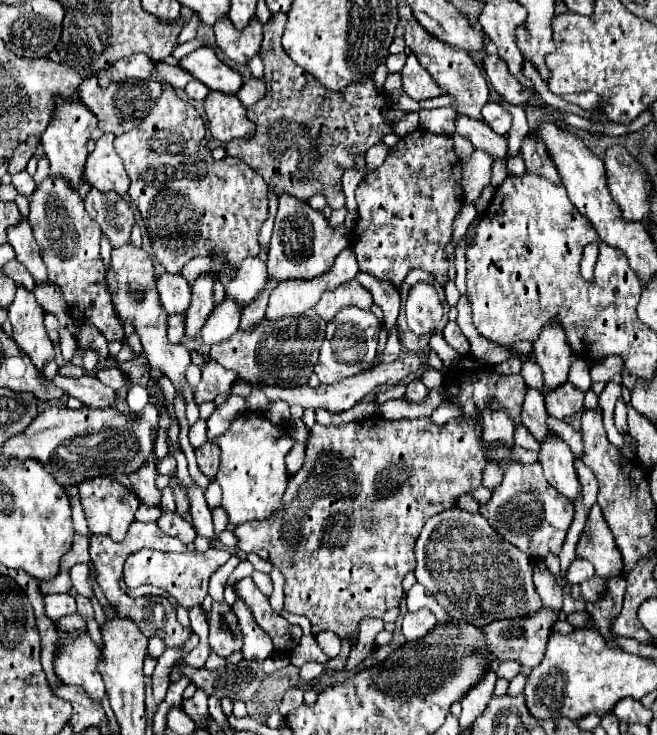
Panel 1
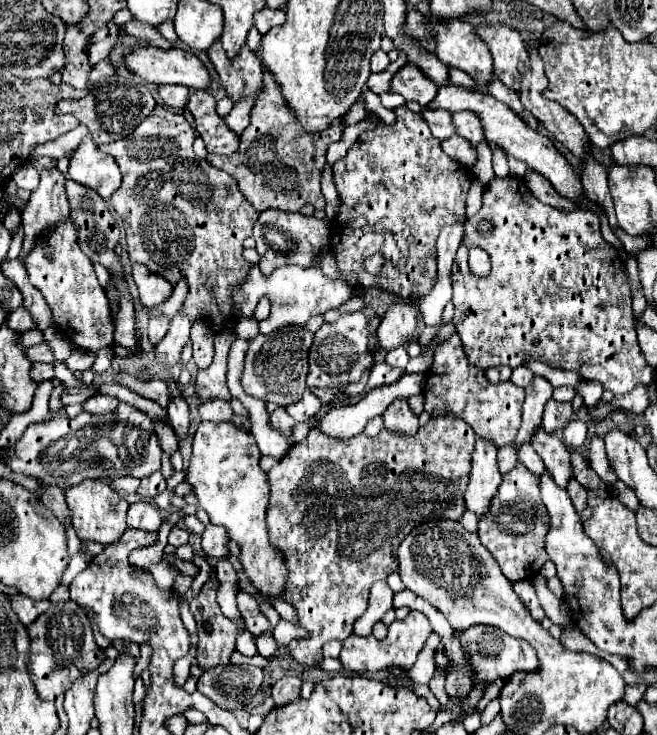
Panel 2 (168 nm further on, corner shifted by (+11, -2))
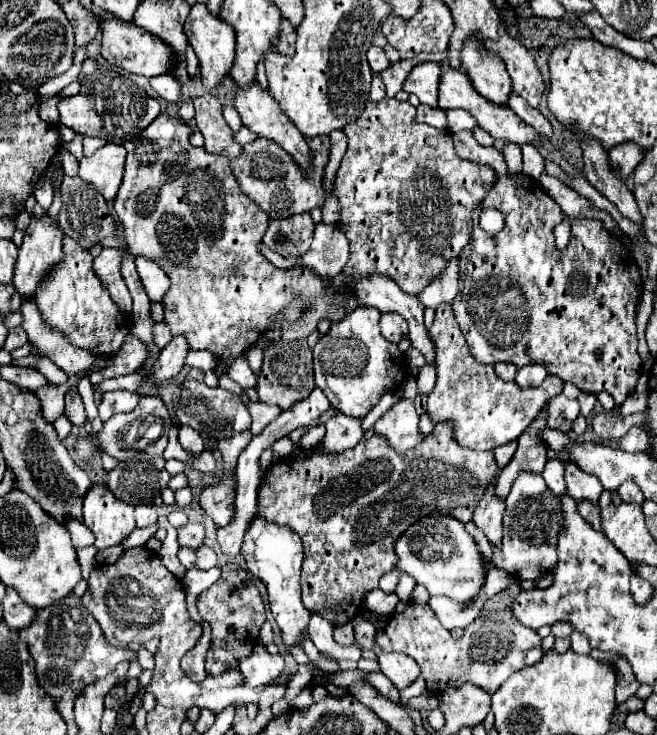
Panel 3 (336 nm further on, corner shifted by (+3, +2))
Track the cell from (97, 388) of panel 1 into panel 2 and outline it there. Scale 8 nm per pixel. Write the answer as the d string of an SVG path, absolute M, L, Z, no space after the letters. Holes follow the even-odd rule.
M92 395L84 401L84 411L92 413L92 415L100 415L100 413L110 413L112 409L118 407L118 399L116 397L108 397L108 395Z

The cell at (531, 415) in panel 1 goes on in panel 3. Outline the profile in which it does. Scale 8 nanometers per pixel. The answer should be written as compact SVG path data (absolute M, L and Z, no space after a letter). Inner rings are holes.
M566 463L566 485L568 493L574 501L590 501L598 505L598 499L604 491L596 477L588 477L588 473L580 473L572 463Z

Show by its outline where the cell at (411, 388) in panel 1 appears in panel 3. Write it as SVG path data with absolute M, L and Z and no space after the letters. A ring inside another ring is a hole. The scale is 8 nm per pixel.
M400 399L374 423L374 433L386 437L388 445L396 453L406 453L424 439L424 435L418 429L418 421L420 415L414 409L414 401Z

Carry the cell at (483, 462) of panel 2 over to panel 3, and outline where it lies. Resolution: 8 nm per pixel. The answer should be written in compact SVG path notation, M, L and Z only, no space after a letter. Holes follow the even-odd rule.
M490 485L488 493L480 499L474 511L474 525L482 529L490 545L500 545L502 541L502 515L504 515L504 501L496 501L492 495L494 485Z

